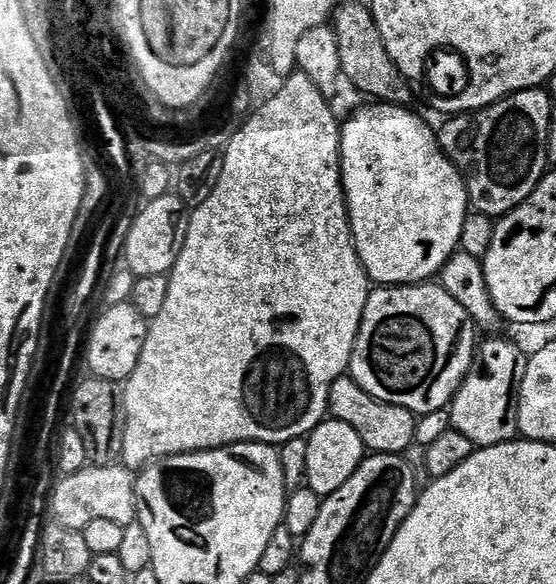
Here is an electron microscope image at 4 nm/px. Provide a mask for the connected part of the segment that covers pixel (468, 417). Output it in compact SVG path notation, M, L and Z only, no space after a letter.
M498 335L487 336L490 338L475 348L468 375L448 406L451 430L462 433L478 449L496 447L520 437L518 408L528 353L516 342L494 336Z

